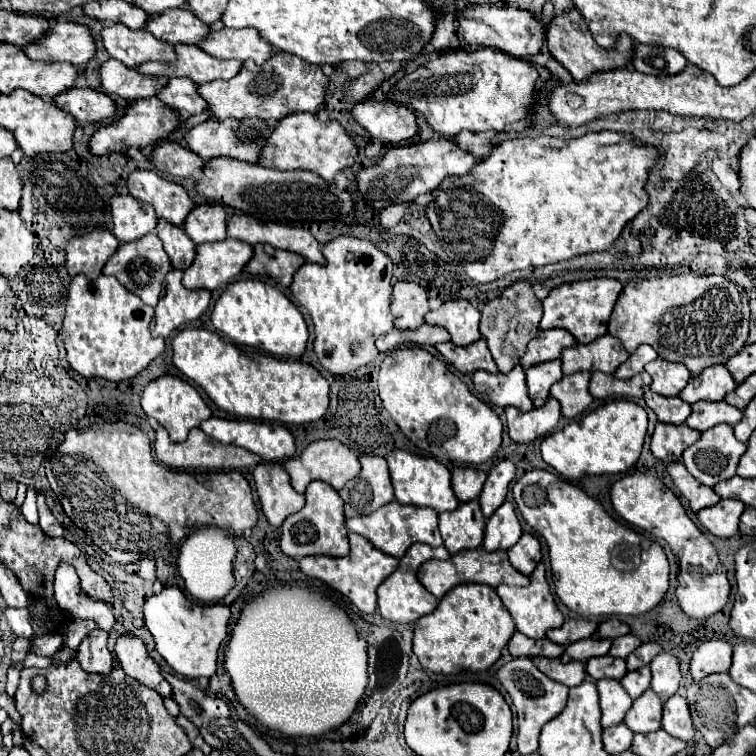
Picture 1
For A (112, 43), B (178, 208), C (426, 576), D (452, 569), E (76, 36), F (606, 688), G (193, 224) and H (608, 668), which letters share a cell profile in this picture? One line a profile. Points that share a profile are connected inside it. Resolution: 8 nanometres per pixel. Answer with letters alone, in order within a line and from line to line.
A
B
C D
E
F
G
H

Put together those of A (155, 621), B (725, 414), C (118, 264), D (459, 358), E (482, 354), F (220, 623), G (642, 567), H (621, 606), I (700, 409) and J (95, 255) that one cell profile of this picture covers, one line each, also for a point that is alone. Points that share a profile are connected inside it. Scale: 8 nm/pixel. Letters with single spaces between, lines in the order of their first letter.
A F
B I
C
D E
G H
J

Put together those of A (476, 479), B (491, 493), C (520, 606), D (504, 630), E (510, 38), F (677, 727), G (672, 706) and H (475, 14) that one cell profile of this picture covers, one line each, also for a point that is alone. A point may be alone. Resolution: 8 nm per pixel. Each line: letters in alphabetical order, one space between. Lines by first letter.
A
B
C
D
E H
F G

